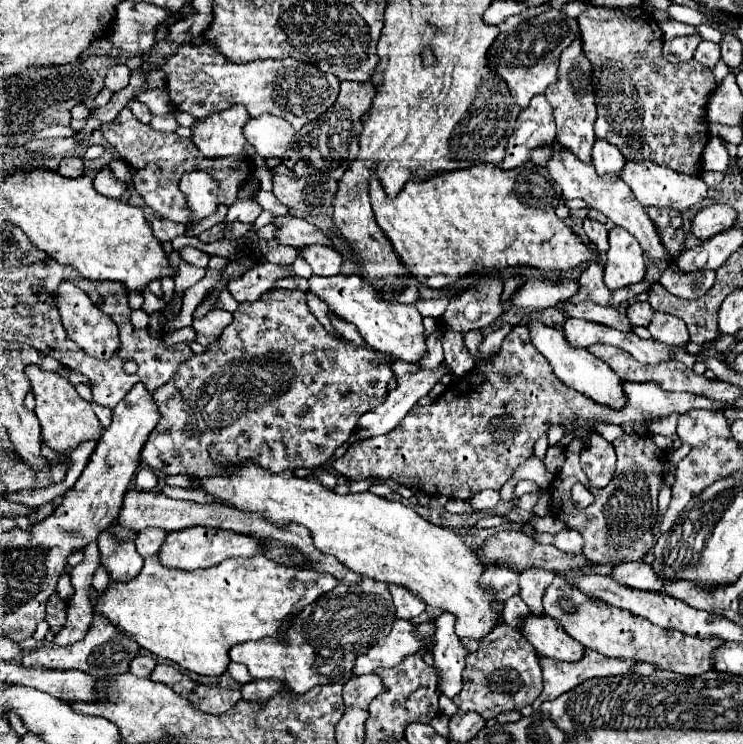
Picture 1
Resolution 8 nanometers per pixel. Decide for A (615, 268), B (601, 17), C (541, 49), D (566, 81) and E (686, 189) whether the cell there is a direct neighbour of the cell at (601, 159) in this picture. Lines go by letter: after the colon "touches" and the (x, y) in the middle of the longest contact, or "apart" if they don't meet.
A: apart
B: touches (614, 146)
C: apart
D: touches (591, 151)
E: touches (623, 168)

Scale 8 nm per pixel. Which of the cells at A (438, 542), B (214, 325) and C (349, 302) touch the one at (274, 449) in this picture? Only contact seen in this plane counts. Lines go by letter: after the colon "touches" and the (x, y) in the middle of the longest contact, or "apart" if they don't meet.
A: touches (241, 464)
B: touches (222, 331)
C: touches (382, 352)

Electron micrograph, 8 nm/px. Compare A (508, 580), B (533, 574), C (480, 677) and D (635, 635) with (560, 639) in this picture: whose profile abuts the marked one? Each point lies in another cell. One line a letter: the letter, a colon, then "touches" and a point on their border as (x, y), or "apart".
A: apart
B: touches (537, 615)
C: touches (530, 643)
D: touches (565, 630)

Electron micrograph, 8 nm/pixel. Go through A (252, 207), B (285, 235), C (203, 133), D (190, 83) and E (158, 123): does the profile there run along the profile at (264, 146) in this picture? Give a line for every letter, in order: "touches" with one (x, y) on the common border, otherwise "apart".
A: apart
B: apart
C: touches (246, 138)
D: touches (276, 116)
E: apart

